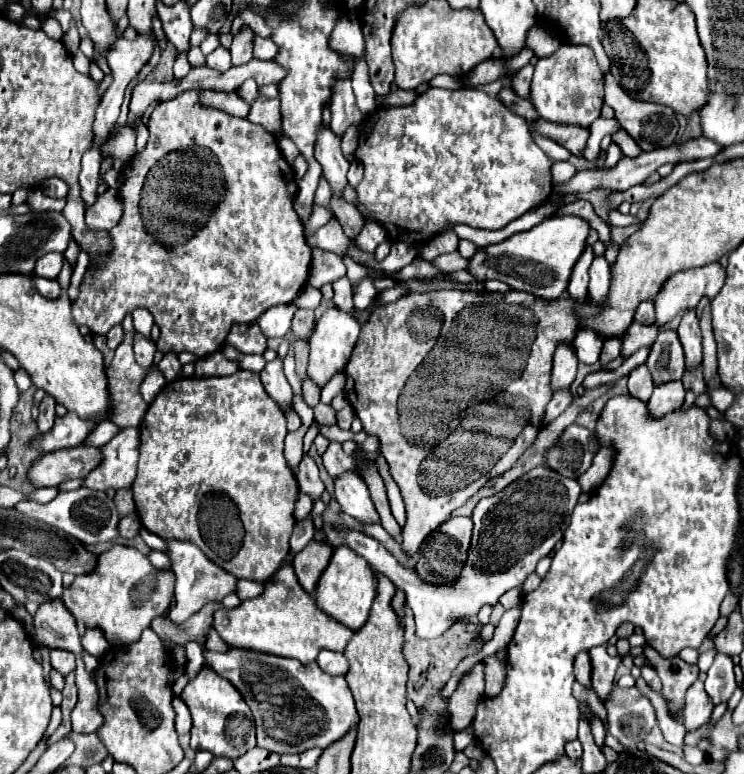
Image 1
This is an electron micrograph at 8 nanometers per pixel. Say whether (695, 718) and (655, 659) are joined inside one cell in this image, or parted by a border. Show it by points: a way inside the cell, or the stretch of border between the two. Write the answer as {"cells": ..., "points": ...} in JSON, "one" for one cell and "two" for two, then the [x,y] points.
{"cells":"two","points":[[683,708],[684,701],[686,701],[687,690],[691,687],[691,684],[693,684],[693,682],[695,682],[695,680],[698,679]]}

